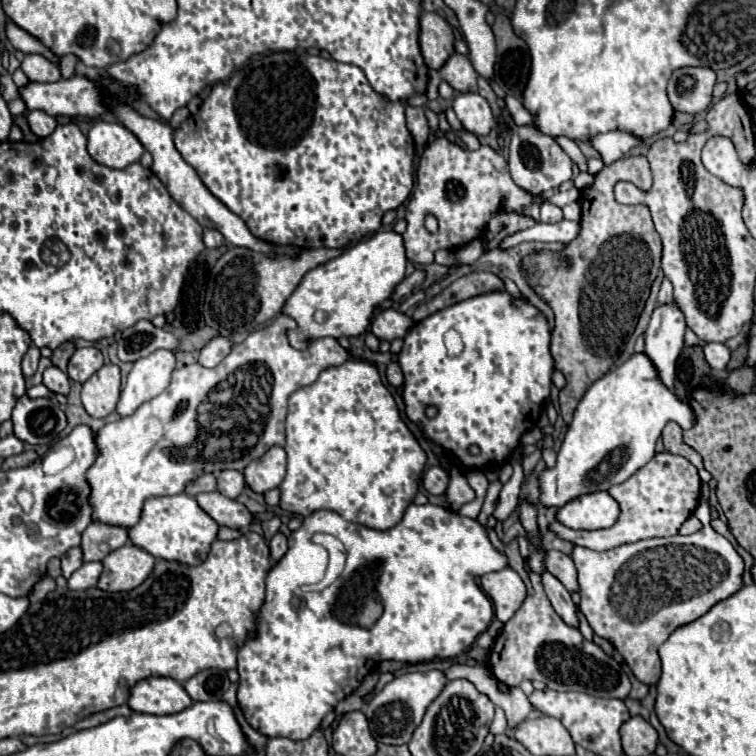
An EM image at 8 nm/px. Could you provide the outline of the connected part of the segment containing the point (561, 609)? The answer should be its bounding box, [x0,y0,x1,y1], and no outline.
[541,570,577,626]

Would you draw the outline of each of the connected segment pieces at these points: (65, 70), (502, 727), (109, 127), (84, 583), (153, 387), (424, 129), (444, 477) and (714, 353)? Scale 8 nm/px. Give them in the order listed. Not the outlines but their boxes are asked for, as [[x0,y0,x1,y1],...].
[[59,54,78,79],[491,706,507,734],[87,122,145,170],[67,562,103,590],[115,350,175,418],[405,106,429,154],[423,466,449,496],[703,344,731,370]]

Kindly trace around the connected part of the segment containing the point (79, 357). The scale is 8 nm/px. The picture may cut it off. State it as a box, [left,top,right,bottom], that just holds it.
[67,346,103,384]

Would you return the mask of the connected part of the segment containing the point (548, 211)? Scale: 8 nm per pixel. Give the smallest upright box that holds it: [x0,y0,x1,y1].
[541,202,563,222]

